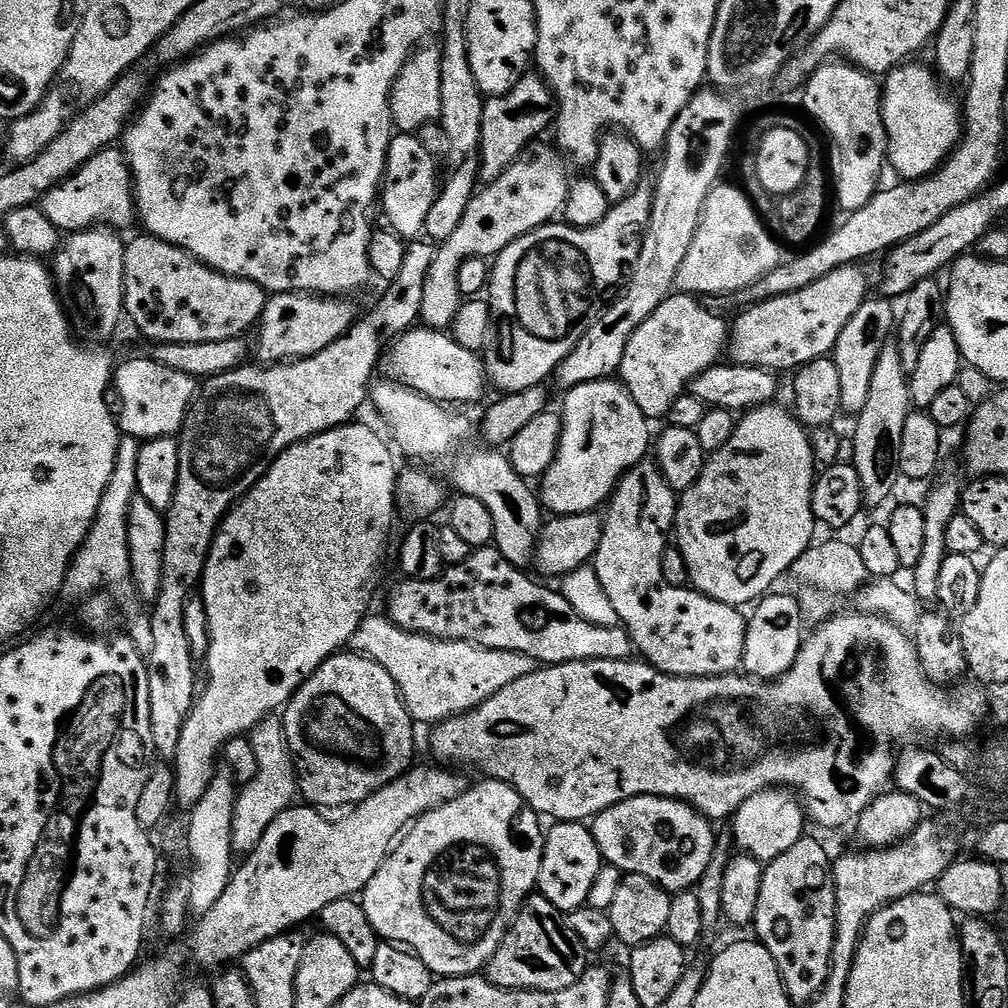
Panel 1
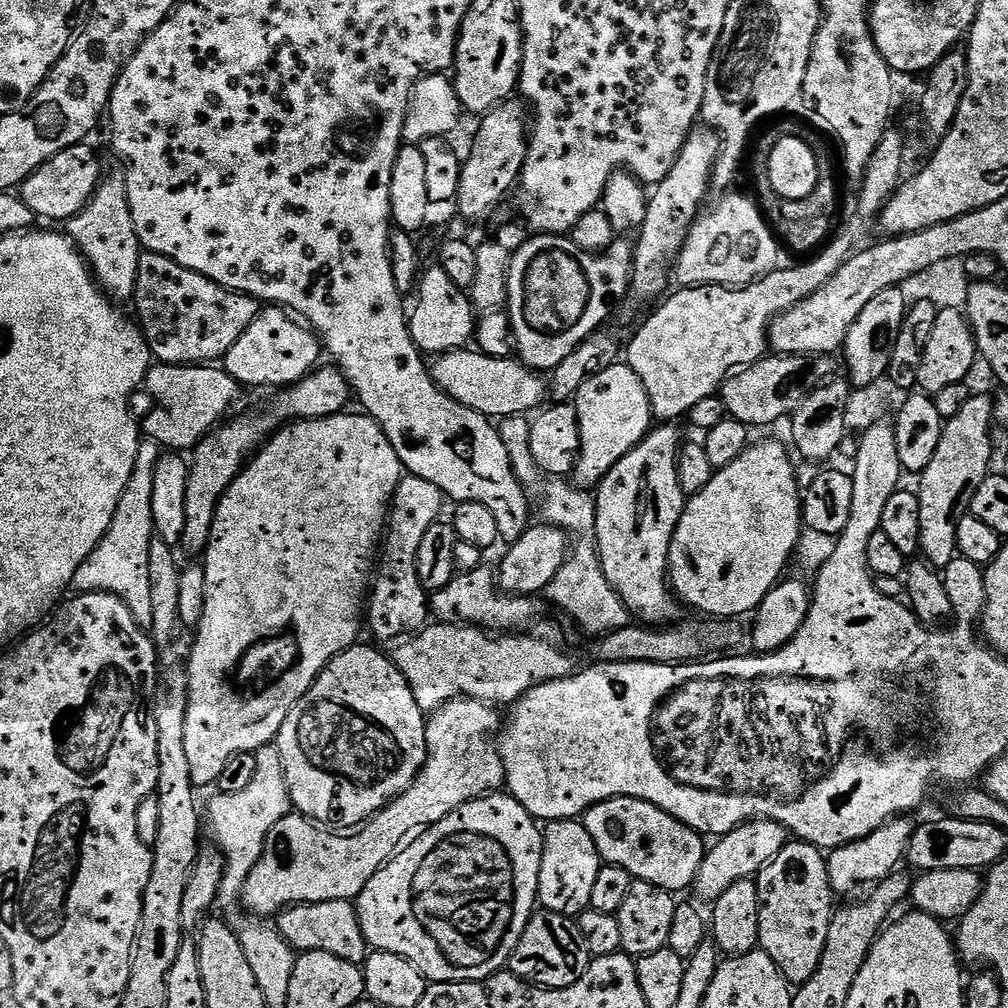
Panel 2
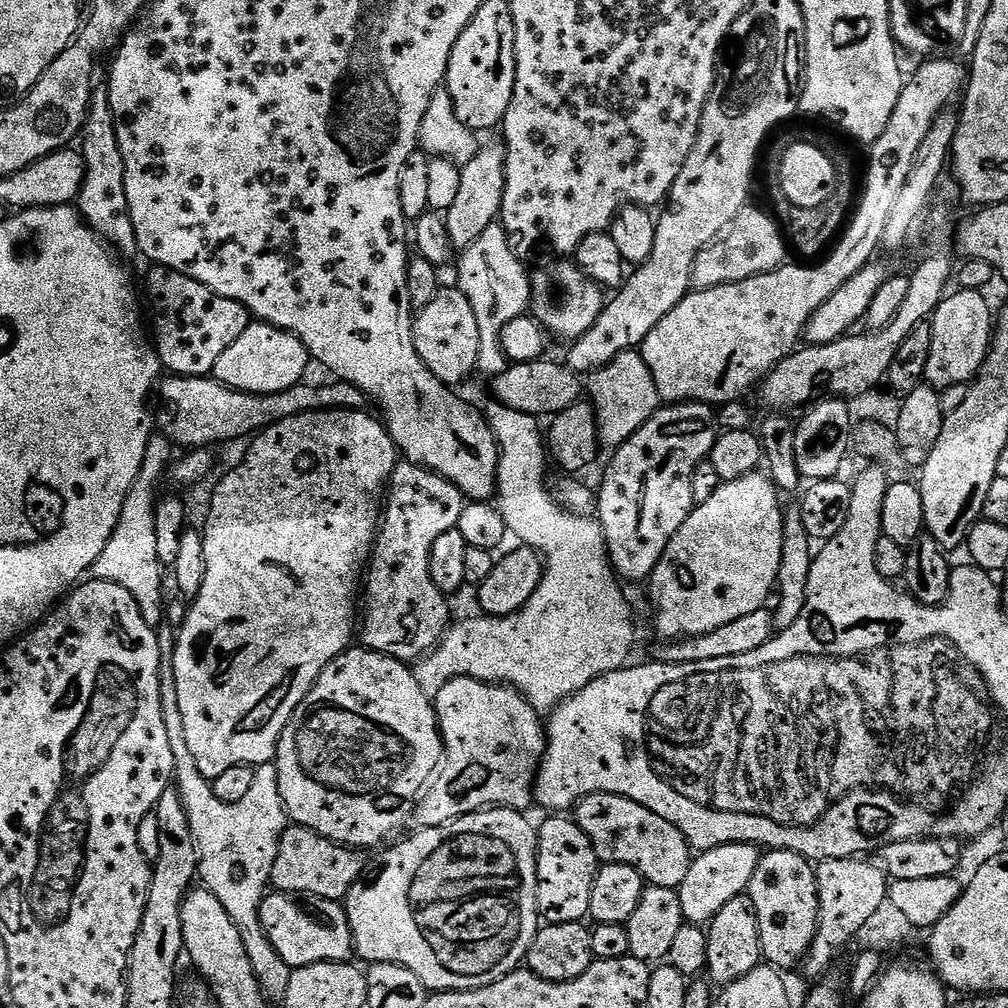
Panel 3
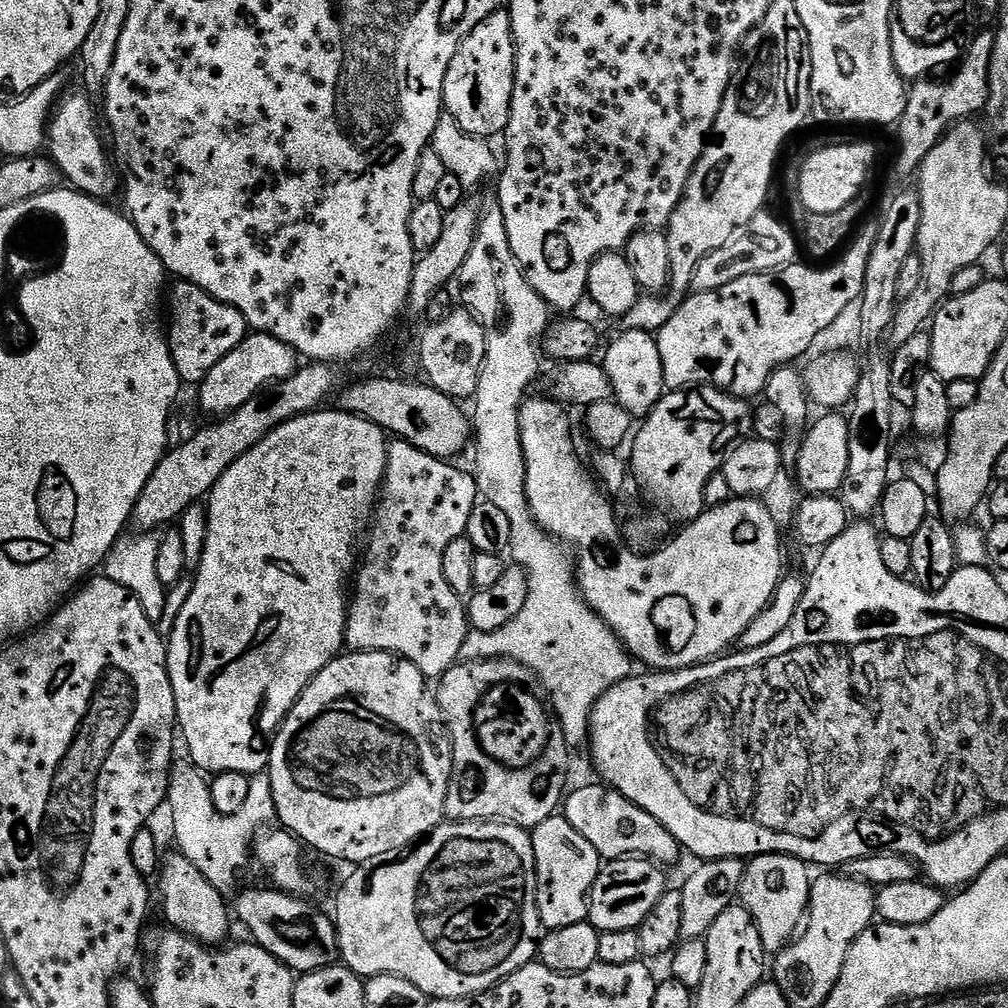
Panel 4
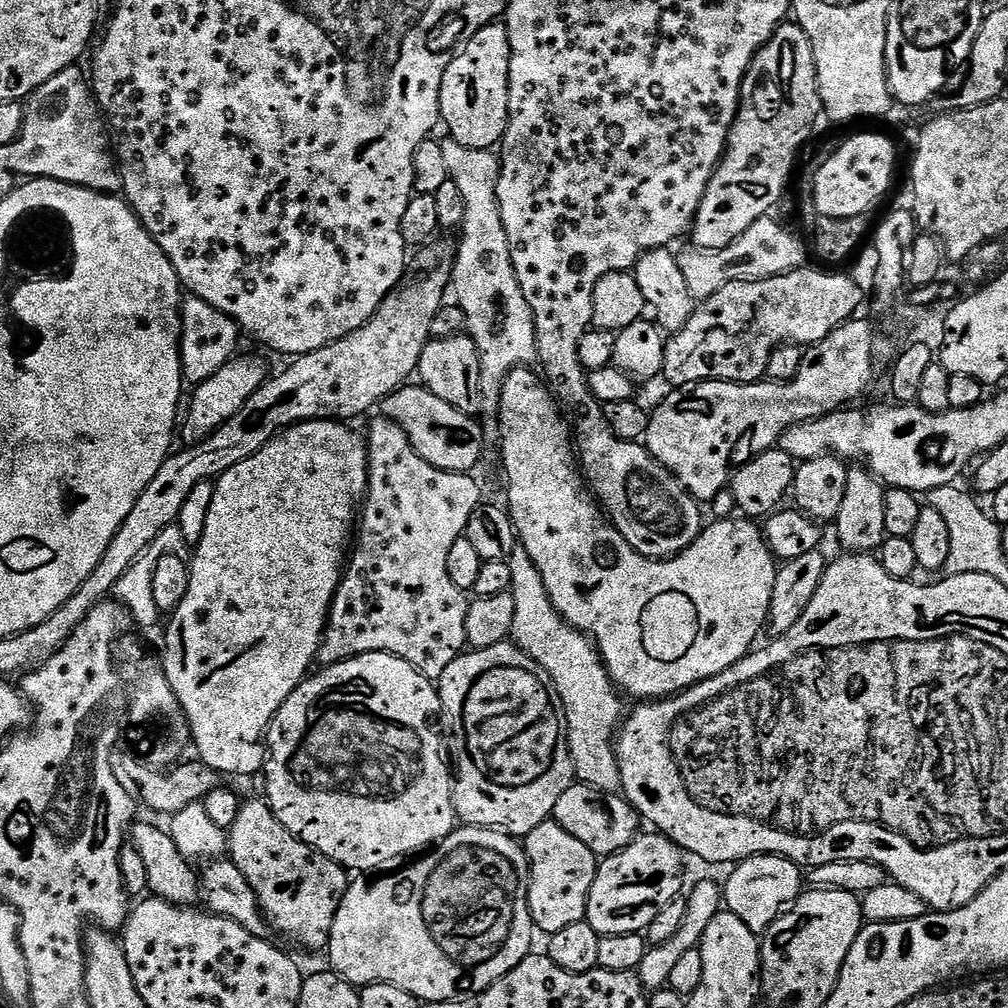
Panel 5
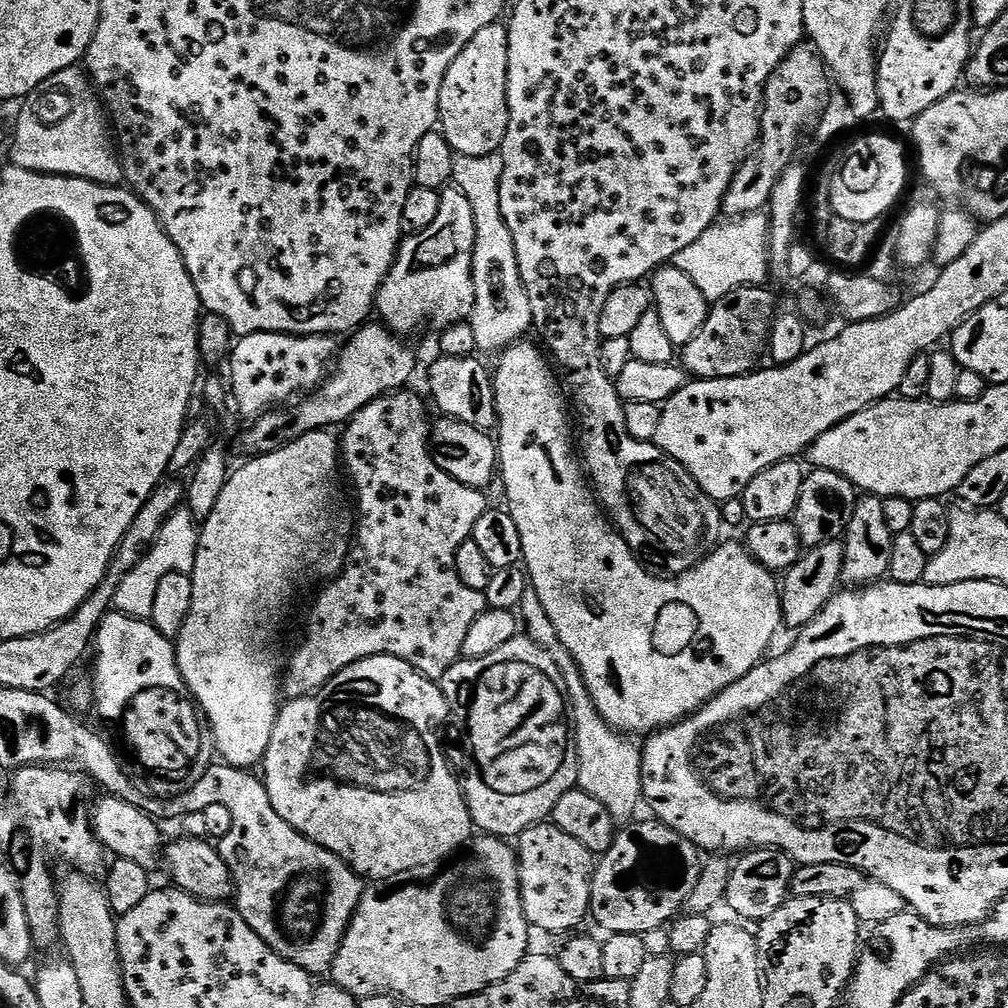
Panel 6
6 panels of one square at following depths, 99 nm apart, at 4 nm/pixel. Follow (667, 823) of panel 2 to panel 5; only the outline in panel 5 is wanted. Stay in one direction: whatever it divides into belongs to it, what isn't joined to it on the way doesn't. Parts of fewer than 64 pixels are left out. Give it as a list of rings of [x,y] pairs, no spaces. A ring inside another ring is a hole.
[[[572,783],[558,798],[558,806],[554,806],[551,819],[555,820],[566,834],[574,834],[578,842],[584,843],[598,858],[614,855],[622,851],[641,831],[642,817],[627,799],[620,794],[604,794],[598,797],[597,789],[591,784]]]

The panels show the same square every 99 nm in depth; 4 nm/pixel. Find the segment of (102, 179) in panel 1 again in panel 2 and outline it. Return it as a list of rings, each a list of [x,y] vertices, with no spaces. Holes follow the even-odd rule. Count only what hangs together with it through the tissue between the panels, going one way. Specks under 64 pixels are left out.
[[[91,143],[75,144],[50,158],[38,170],[31,172],[18,189],[19,196],[26,206],[37,216],[48,220],[67,222],[71,216],[78,214],[88,205],[88,200],[100,185],[102,171],[100,160],[91,148]]]

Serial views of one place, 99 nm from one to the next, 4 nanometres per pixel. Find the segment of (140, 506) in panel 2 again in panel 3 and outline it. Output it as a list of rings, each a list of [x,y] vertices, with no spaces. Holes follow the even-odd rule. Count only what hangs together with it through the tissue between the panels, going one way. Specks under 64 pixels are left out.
[[[153,434],[150,442],[146,446],[146,458],[142,462],[142,470],[130,490],[126,494],[126,502],[122,506],[122,515],[110,542],[106,542],[106,550],[94,562],[90,573],[93,580],[109,580],[118,582],[118,586],[123,586],[134,594],[134,602],[138,602],[138,610],[142,610],[142,618],[152,628],[159,628],[165,623],[164,618],[164,576],[162,565],[158,558],[158,545],[154,539],[154,518],[156,517],[156,483],[160,480],[160,475],[169,471],[173,463],[174,445],[172,441],[166,439],[163,434]]]

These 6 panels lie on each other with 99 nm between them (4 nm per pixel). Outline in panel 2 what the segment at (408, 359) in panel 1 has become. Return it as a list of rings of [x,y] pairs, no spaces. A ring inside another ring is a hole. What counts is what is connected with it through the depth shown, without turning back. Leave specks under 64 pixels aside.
[[[479,350],[468,351],[437,355],[436,365],[431,365],[433,382],[450,398],[489,418],[524,416],[529,414],[528,412],[535,413],[545,403],[543,400],[544,396],[546,400],[546,380],[541,373],[524,367],[516,358],[487,356]]]

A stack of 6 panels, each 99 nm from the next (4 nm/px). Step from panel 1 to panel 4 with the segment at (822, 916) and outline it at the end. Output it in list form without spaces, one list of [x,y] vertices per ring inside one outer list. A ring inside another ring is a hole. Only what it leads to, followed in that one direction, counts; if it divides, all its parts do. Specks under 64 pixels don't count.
[[[771,852],[769,856],[754,856],[747,861],[738,900],[755,920],[765,953],[784,951],[801,927],[808,902],[812,898],[814,883],[814,876],[808,873],[808,868],[805,861],[796,856],[784,856],[780,852]]]

